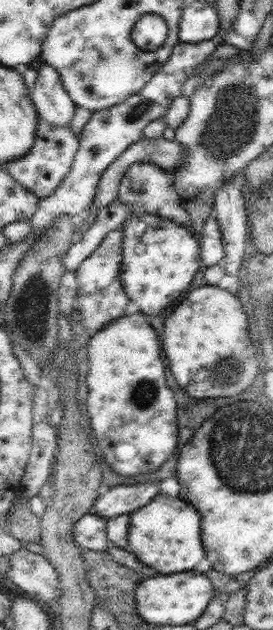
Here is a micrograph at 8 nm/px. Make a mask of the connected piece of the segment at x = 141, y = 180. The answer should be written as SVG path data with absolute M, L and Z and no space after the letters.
M142 161L133 164L121 179L120 188L118 191L120 202L131 206L132 214L145 211L149 214L156 214L172 221L175 221L182 226L191 226L191 216L186 210L186 206L180 202L176 189L173 187L173 172L161 169L155 164Z

